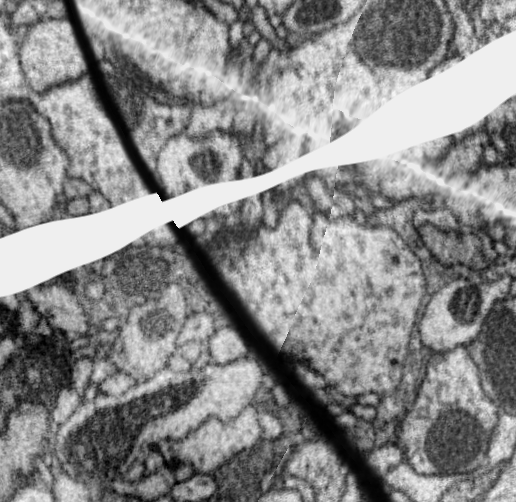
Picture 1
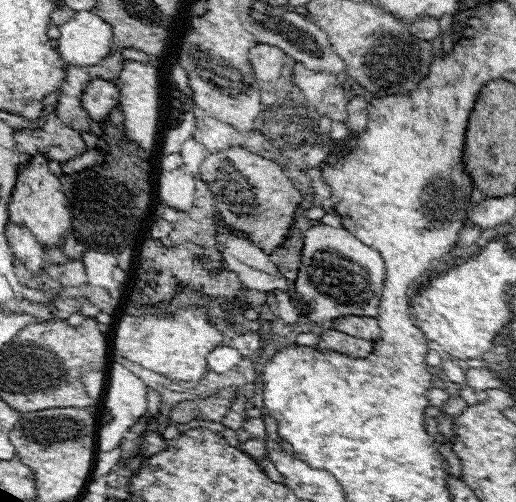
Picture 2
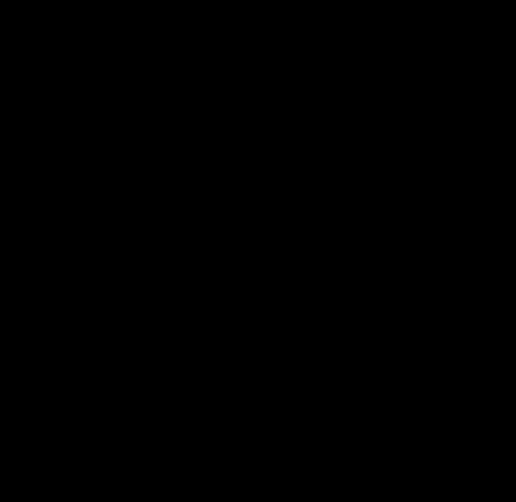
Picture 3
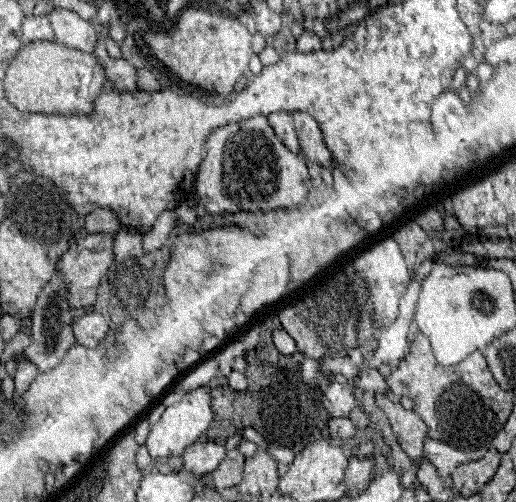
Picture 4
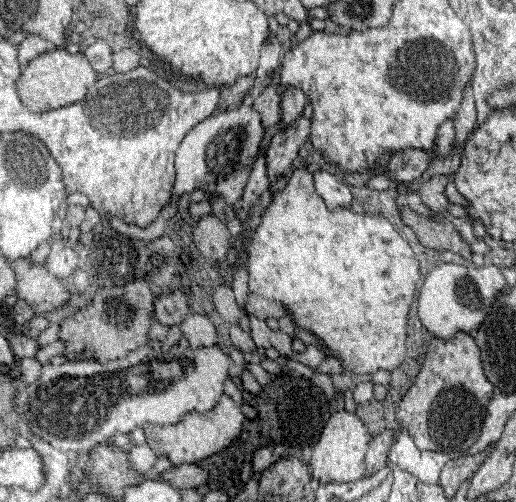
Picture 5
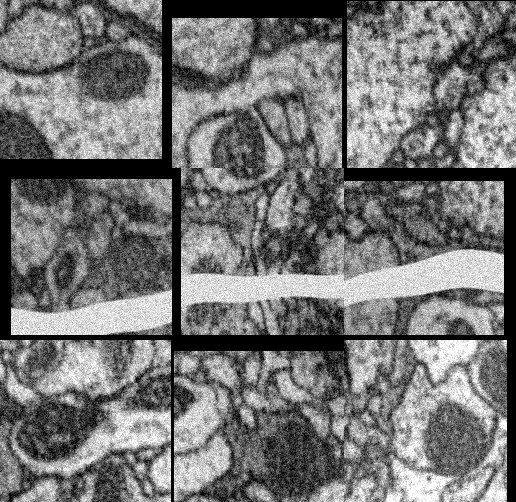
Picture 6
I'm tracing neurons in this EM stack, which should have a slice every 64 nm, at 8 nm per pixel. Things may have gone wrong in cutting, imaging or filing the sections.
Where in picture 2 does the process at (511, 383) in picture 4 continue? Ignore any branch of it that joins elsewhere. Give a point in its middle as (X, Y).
(55, 441)

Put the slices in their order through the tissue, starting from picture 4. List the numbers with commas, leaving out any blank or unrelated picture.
4, 2, 6, 5, 1

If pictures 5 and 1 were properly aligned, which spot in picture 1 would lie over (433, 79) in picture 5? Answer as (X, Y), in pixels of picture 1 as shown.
(411, 34)

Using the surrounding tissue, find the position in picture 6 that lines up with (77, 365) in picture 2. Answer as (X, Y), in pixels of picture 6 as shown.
(431, 403)

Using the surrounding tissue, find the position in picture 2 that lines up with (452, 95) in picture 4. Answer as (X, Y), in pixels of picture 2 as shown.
(336, 498)

